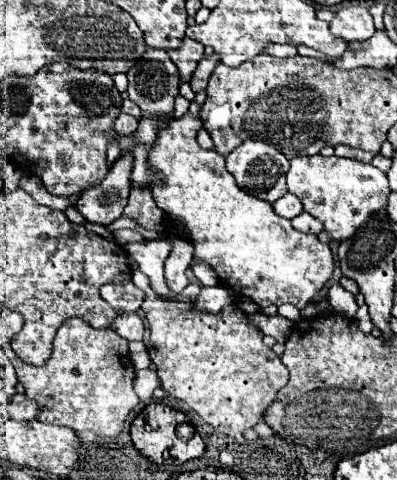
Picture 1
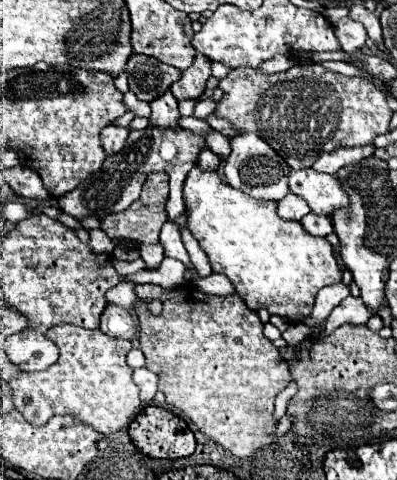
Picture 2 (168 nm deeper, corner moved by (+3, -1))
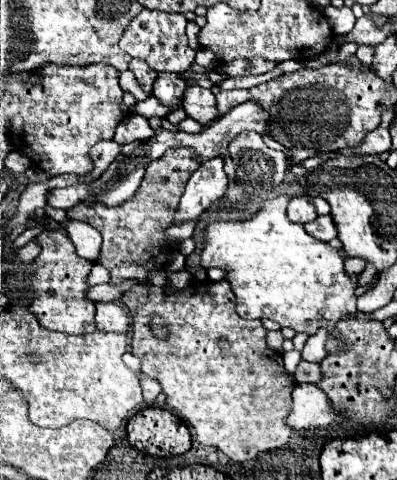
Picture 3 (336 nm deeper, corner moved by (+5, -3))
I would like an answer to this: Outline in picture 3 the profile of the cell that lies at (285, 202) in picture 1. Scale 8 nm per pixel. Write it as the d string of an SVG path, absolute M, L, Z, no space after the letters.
M294 197L288 203L288 219L296 223L308 223L314 221L318 215L314 215L314 205L306 197Z

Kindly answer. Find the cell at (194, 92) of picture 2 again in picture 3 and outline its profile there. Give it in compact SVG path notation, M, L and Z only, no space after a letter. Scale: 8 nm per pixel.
M188 85L186 87L184 99L182 99L182 107L184 107L188 117L196 119L204 127L206 127L206 123L210 123L212 119L218 117L216 99L214 99L212 91L204 89L200 85Z

